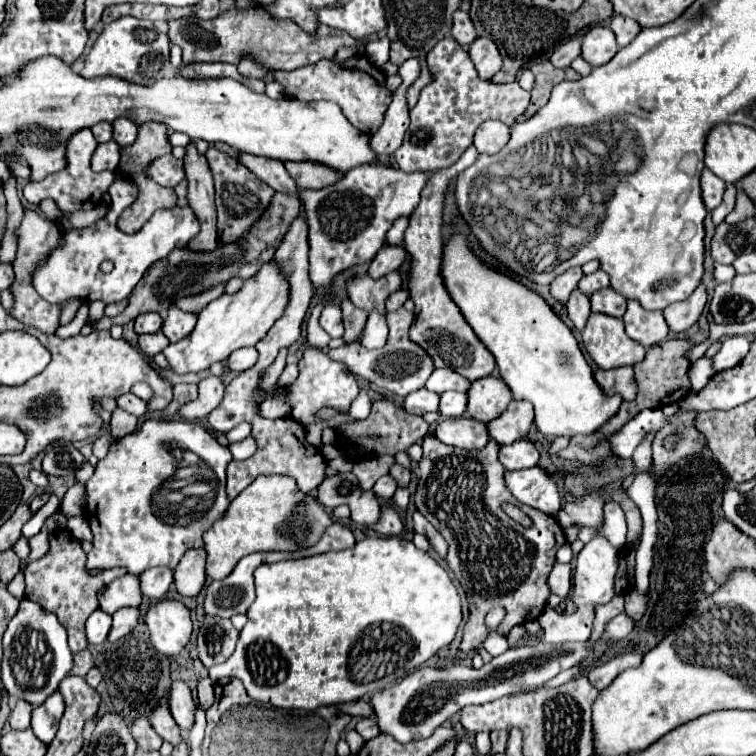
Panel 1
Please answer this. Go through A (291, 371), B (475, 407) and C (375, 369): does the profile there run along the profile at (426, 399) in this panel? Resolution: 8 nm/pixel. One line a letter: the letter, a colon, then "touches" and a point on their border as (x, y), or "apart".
A: apart
B: apart
C: touches (413, 391)

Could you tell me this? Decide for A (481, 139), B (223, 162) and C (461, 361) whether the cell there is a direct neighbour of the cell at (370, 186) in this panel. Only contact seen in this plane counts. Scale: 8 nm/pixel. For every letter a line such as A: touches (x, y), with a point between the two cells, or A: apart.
A: apart
B: touches (255, 175)
C: touches (420, 196)

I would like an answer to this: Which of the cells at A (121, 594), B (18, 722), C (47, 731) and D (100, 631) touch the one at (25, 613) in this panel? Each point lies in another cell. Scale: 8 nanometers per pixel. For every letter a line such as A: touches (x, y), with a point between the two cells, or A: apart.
A: apart
B: touches (25, 700)
C: touches (46, 698)
D: apart

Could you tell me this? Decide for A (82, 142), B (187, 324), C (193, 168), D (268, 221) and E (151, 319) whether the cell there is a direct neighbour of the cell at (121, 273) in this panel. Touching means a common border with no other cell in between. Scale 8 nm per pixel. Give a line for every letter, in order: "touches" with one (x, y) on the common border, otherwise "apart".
A: touches (111, 185)
B: apart
C: touches (198, 225)
D: touches (150, 266)
E: apart

